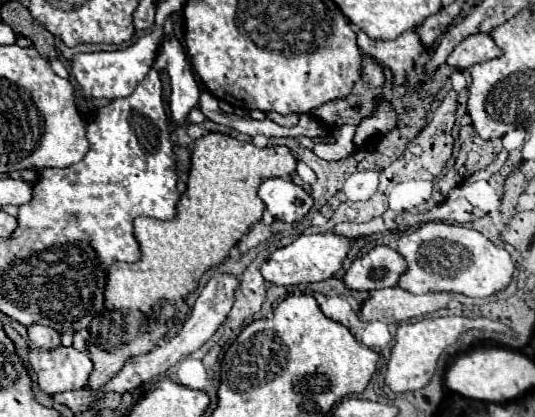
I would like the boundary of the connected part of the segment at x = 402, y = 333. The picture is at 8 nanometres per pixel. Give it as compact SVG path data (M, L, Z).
M436 317L436 319L418 319L416 323L402 323L396 331L396 345L392 347L392 357L388 361L388 371L386 371L386 385L394 393L404 393L404 391L416 391L422 389L434 375L436 361L442 355L446 347L450 347L466 329L480 329L480 331L496 331L496 333L506 333L514 335L510 327L506 327L500 321L492 321L486 317Z

